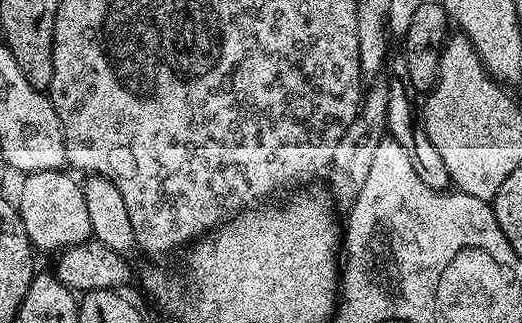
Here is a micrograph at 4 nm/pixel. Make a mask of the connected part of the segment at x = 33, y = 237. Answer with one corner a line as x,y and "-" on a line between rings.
42,170
26,175
17,197
17,209
32,247
62,252
91,238
89,208
85,208
82,185
63,170

